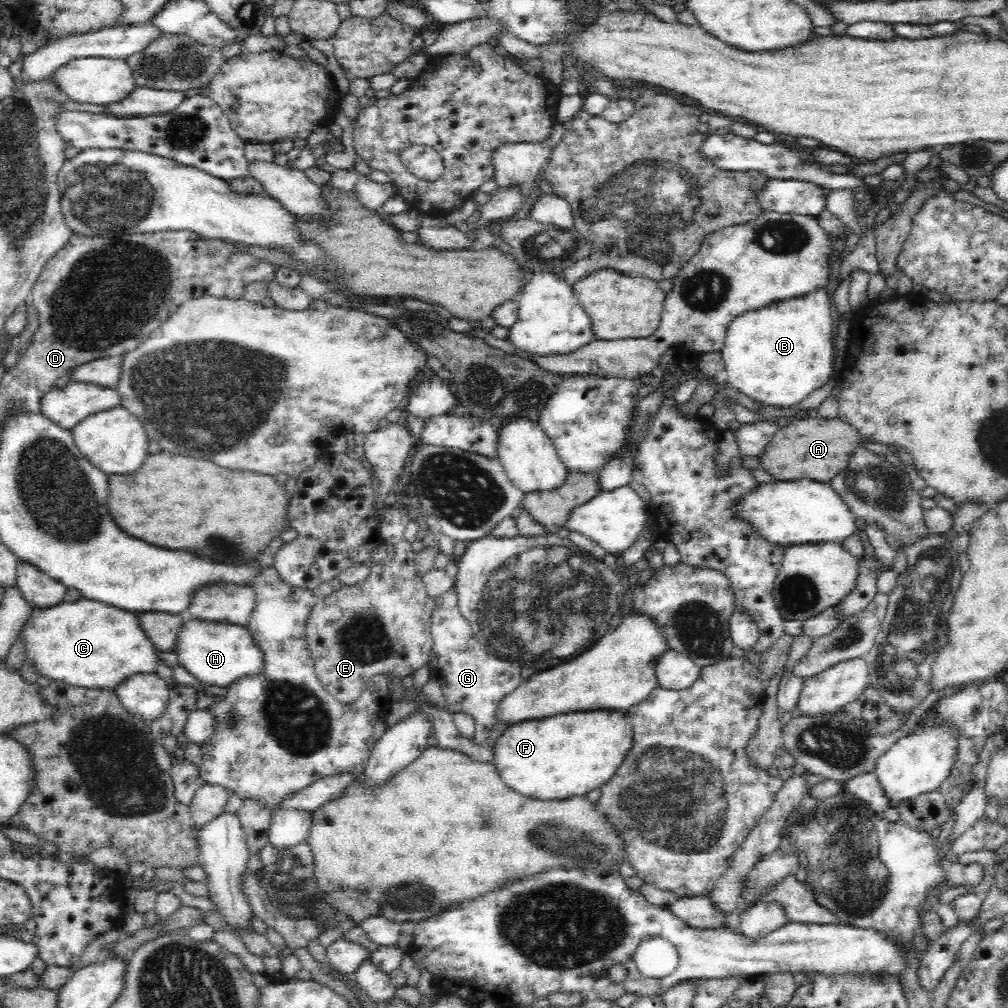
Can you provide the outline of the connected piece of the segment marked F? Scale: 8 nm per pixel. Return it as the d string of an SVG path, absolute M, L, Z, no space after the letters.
M620 710L570 714L511 724L493 748L493 763L508 788L539 800L565 800L602 788L634 745L628 715Z

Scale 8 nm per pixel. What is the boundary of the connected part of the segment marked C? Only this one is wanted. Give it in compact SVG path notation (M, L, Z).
M84 597L76 602L62 602L47 609L34 608L30 614L30 618L26 620L21 632L22 637L24 637L24 643L26 643L26 661L33 662L33 667L41 675L41 678L46 676L54 682L68 682L69 684L83 688L107 689L114 691L119 685L122 685L122 682L125 682L128 678L131 678L136 674L155 674L156 670L158 670L158 664L161 662L160 651L158 652L155 642L148 637L147 631L140 626L139 613L122 610L115 606L105 605L103 602L93 601Z

